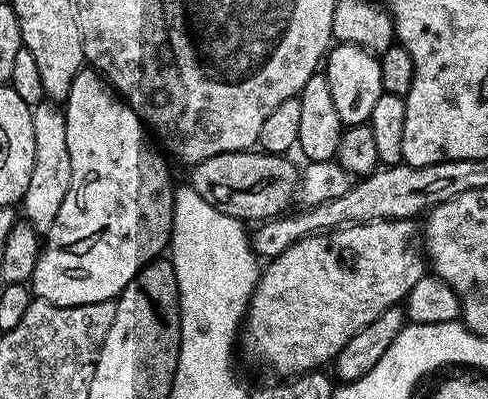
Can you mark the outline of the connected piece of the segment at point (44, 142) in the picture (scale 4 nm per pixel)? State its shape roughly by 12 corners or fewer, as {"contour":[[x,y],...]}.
{"contour":[[33,108],[36,161],[20,211],[35,232],[52,229],[68,185],[66,117]]}

